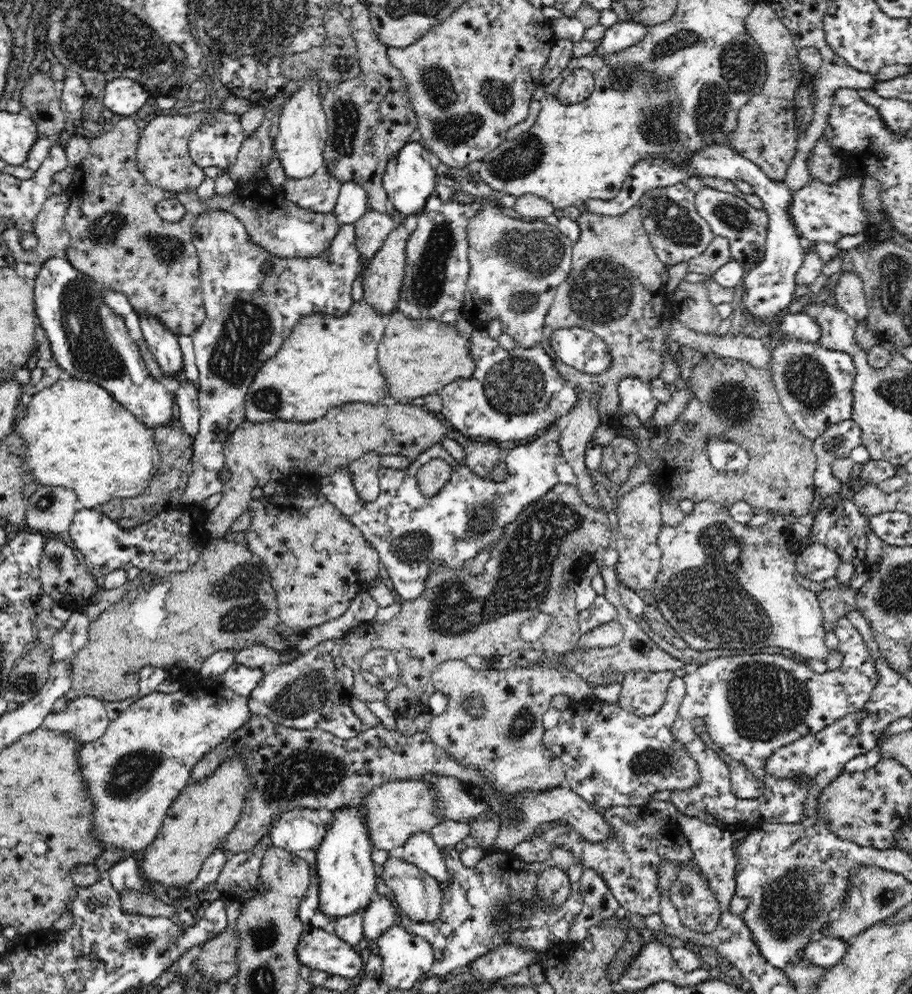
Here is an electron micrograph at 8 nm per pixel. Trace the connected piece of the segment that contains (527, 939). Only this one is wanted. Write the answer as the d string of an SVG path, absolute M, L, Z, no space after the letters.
M454 848L445 850L443 857L446 869L452 875L452 882L444 890L439 920L412 921L399 909L402 919L400 926L410 934L425 938L432 945L434 962L427 978L455 973L457 968L469 966L476 957L506 942L544 953L553 945L568 940L570 924L584 906L580 881L572 882L572 894L569 894L560 908L549 912L540 895L534 891L540 864L536 863L538 870L534 870L532 863L523 861L513 851L494 852L472 868L464 866Z

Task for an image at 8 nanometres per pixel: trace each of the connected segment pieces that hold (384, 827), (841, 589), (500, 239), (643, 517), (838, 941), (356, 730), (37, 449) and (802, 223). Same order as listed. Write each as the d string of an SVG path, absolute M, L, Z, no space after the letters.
M402 780L384 783L367 794L358 808L365 810L366 827L374 849L388 852L393 848L404 847L418 832L430 833L438 822L446 819L439 816L433 792L422 781Z
M840 583L833 588L815 593L823 612L823 628L827 632L833 630L840 617L846 616L855 609L856 590L849 584Z
M487 206L474 218L470 218L466 233L469 242L470 274L466 282L463 317L481 328L486 328L492 320L500 320L502 331L510 334L522 348L544 343L546 313L554 302L558 286L567 279L571 271L575 242L566 237L556 225L545 223L544 220L512 218L502 212L501 206Z
M648 480L634 486L618 501L616 509L618 532L613 541L618 551L616 577L623 586L635 590L642 596L644 590L652 589L658 572L661 570L661 548L657 543L663 520L661 519L661 504L665 498L661 487L654 481Z
M820 936L808 942L806 948L798 950L800 961L812 963L819 967L831 968L842 962L849 942L841 938Z
M342 637L324 640L292 662L268 670L247 696L251 712L296 730L320 729L342 739L354 738L360 734L366 726L350 707L353 670L343 663L342 646Z
M68 378L66 380L58 380L48 388L39 387L37 393L32 396L32 400L26 404L26 414L22 418L18 418L12 424L14 435L20 436L23 442L26 442L26 454L24 454L24 469L28 471L29 480L36 480L40 485L44 486L64 486L70 488L78 494L78 504L81 508L98 509L101 504L112 499L132 498L142 494L150 484L150 478L155 474L160 466L160 453L154 445L154 432L152 428L142 426L142 422L138 422L138 418L134 418L134 414L126 407L122 406L107 390L95 384L95 382L84 382L77 378Z
M858 174L843 176L836 184L826 184L822 181L812 180L793 193L792 202L788 206L788 213L796 225L798 235L806 242L835 243L848 236L848 234L865 234L869 241L876 241L878 226L886 220L886 213L880 209L876 215L868 215L862 203L860 188L863 178Z

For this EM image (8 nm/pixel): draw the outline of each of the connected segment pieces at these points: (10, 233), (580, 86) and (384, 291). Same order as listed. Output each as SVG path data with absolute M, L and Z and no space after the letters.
M65 192L50 194L46 198L32 226L32 231L38 237L38 244L32 250L24 250L21 247L21 232L17 228L4 231L3 237L9 250L13 252L18 267L26 262L42 266L49 258L66 257L66 248L70 246L70 234L64 227L64 217L69 204L70 199Z
M575 68L566 78L561 79L557 98L564 105L573 105L587 100L594 92L592 72L586 68Z
M397 225L394 230L388 234L386 240L378 249L378 252L369 260L368 266L361 276L364 288L363 300L371 308L374 308L374 311L382 314L382 316L386 318L390 316L390 313L396 310L402 292L402 281L405 277L407 257L405 250L409 236L410 234L404 225Z

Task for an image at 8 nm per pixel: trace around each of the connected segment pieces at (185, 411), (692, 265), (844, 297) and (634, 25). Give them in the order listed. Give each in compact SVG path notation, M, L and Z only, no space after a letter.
M183 379L180 384L180 388L175 392L180 411L179 421L182 424L183 432L194 440L200 430L199 391L186 379Z
M715 236L702 254L688 260L688 272L713 275L730 261L734 261L734 258L730 252L729 240Z
M841 272L836 288L834 288L834 294L837 306L856 321L860 322L868 317L864 281L858 273Z
M634 17L628 21L618 20L604 29L600 45L591 52L591 56L606 56L634 46L648 34L648 27Z

